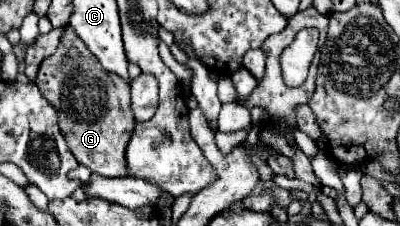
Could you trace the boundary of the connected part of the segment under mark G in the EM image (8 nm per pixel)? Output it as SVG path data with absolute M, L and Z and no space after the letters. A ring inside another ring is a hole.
M70 25L64 27L62 41L54 55L42 61L36 85L40 93L58 109L62 135L78 163L84 163L90 171L102 177L128 175L124 149L126 141L130 141L130 131L134 129L134 117L130 113L130 85L126 85L122 77L102 69L102 65L98 65L98 59L88 51L84 41L74 33ZM66 45L76 45L82 53L82 61L78 61L78 67L66 65L66 69L58 69L58 61L62 61Z

